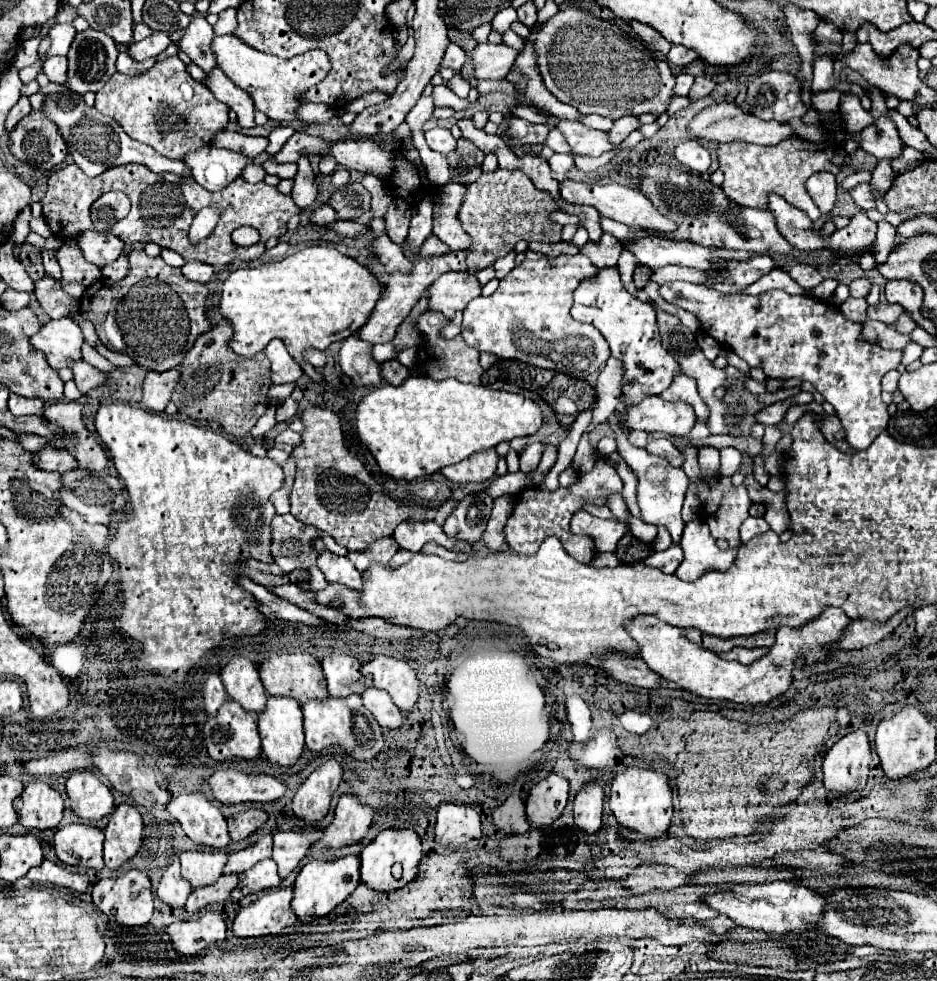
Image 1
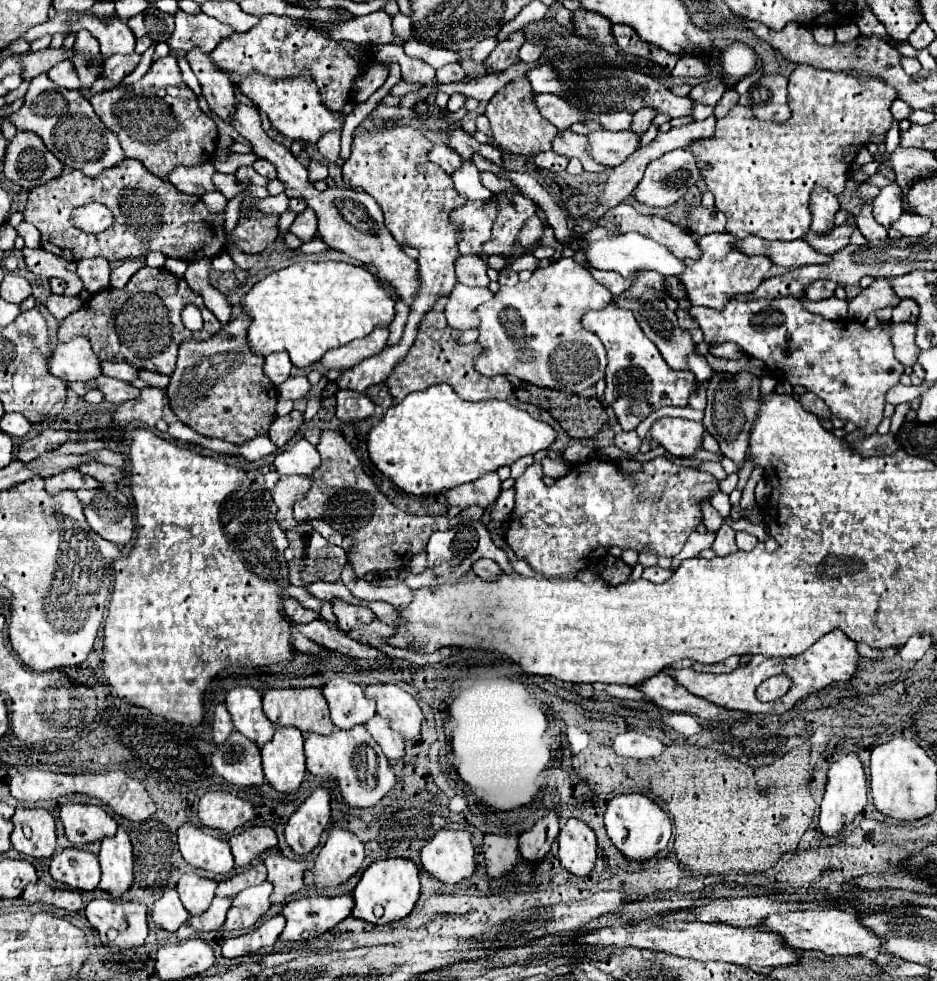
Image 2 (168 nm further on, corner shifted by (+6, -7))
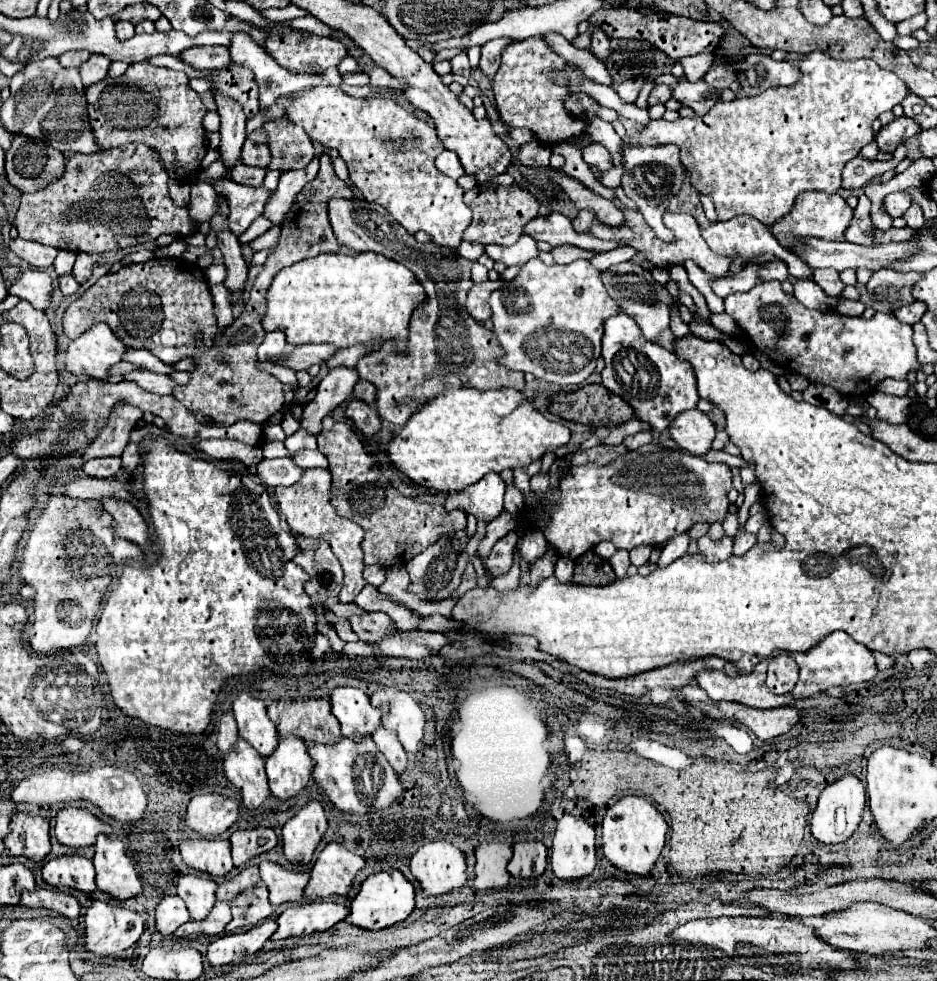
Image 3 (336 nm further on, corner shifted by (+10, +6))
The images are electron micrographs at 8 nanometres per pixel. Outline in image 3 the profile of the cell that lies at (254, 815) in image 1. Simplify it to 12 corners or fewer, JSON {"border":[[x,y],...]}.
{"border":[[271,828],[233,832],[237,868],[277,844]]}

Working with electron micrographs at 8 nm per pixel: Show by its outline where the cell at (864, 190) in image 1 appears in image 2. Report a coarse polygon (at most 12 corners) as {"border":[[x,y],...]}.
{"border":[[893,181],[873,201],[873,217],[889,229],[903,213],[903,193]]}

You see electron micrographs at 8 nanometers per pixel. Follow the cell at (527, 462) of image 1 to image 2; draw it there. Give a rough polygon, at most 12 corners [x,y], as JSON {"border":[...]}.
{"border":[[665,457],[515,481],[505,541],[547,577],[675,557],[713,475]]}

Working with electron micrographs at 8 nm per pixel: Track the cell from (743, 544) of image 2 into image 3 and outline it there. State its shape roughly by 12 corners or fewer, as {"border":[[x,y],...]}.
{"border":[[755,534],[735,536],[733,554],[747,554],[755,546]]}

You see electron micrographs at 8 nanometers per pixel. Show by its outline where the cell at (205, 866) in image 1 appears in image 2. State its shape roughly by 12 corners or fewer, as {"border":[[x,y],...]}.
{"border":[[185,873],[177,883],[191,915],[207,911],[217,881]]}

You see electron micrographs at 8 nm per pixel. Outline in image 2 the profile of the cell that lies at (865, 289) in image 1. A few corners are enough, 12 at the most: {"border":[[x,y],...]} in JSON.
{"border":[[885,279],[849,299],[849,319],[865,321],[899,299]]}

